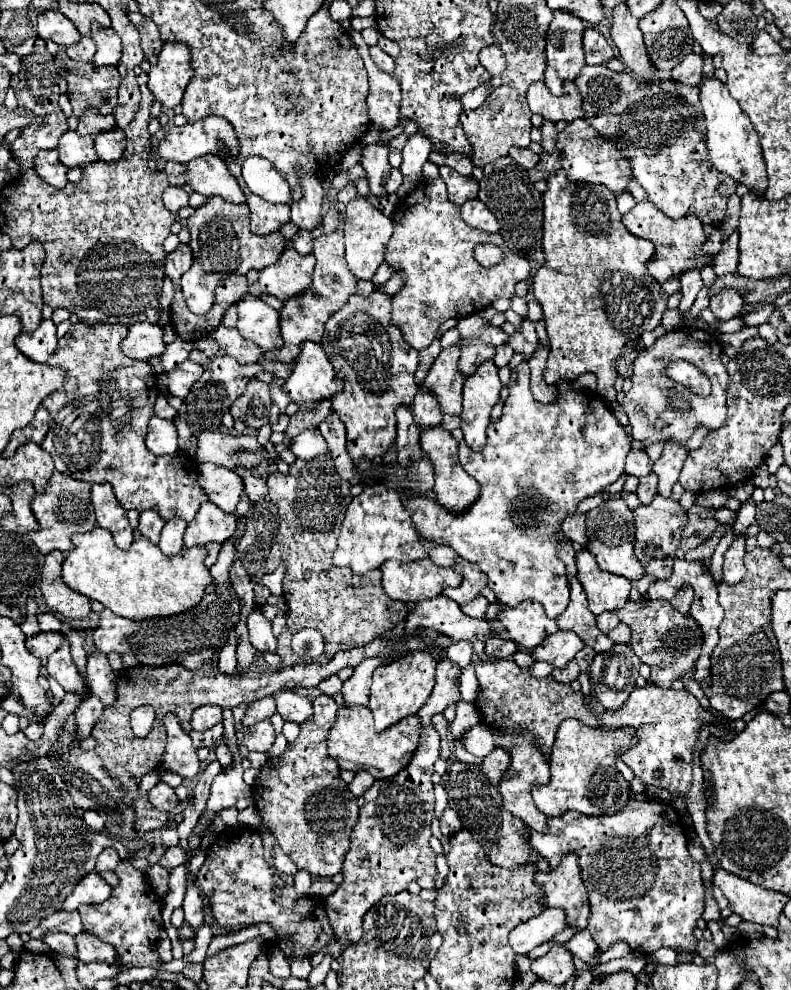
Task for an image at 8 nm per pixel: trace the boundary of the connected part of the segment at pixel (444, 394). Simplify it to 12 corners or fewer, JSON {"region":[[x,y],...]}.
{"region":[[459,346],[435,358],[421,388],[443,414],[461,414]]}

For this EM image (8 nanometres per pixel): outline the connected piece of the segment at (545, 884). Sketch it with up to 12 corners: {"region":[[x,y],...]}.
{"region":[[575,854],[537,872],[545,908],[561,908],[575,932],[591,908]]}

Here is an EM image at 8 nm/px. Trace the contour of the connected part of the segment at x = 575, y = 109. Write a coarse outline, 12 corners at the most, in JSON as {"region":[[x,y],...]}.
{"region":[[543,82],[529,86],[533,114],[551,122],[585,116],[581,92],[565,82],[563,96],[553,96]]}

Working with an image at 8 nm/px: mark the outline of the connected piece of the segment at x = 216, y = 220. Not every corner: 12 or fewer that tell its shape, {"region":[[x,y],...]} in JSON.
{"region":[[219,196],[187,218],[193,266],[181,276],[205,314],[229,274],[273,264],[281,234],[255,236],[247,204]]}

